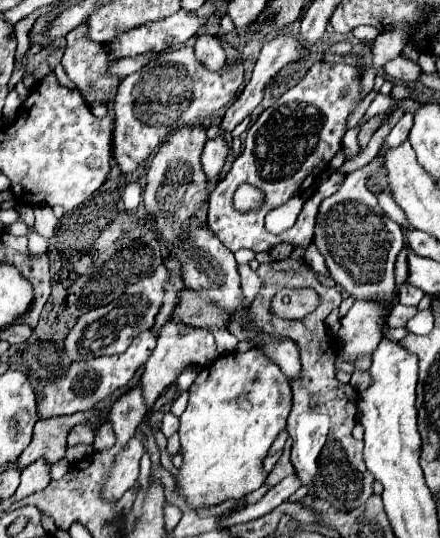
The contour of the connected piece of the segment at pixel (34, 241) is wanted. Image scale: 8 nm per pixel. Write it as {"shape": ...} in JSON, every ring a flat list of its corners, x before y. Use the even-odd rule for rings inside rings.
{"shape":[[31,232,29,234,29,256,35,258,35,256,41,256,45,252,47,252,47,240,41,238,39,234]]}

